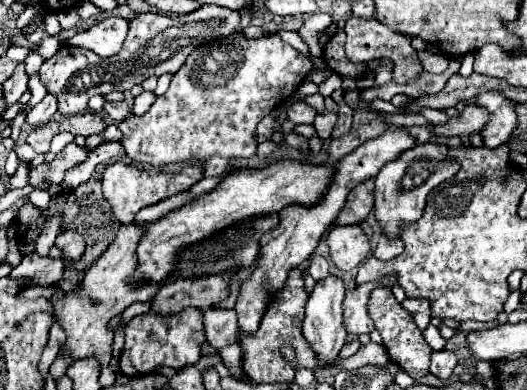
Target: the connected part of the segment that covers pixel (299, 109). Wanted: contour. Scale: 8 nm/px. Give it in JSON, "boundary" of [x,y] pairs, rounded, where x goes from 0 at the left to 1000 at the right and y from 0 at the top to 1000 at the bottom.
{"boundary":[[[560,262],[560,267],[552,267],[552,277],[548,277],[548,287],[545,287],[545,303],[548,303],[556,318],[594,318],[598,292],[602,292],[602,287],[598,287],[586,267],[579,267],[579,262]]]}

